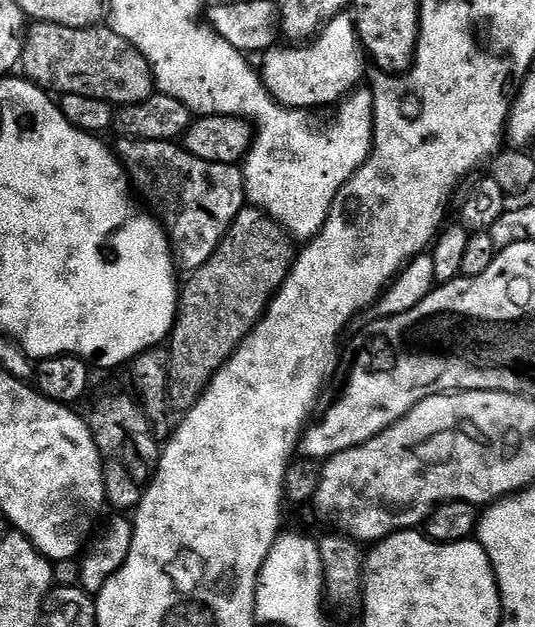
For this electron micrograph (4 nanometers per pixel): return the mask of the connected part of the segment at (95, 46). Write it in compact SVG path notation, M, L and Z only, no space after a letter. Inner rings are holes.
M49 21L29 24L18 64L23 76L53 94L90 95L90 99L102 99L113 107L147 101L154 93L154 78L148 60L112 28L100 28L75 29Z

